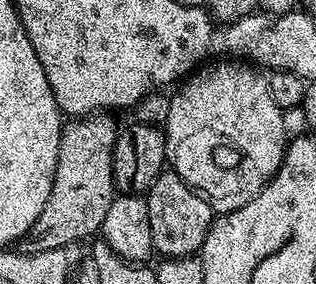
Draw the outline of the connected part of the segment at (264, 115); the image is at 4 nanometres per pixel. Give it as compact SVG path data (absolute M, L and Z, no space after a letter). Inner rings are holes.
M222 58L199 67L181 85L183 88L169 97L170 109L164 125L167 161L172 165L172 171L185 184L205 196L210 202L210 207L218 214L240 210L240 206L252 202L252 198L260 194L262 187L274 179L282 160L286 157L288 135L286 136L286 120L282 117L285 116L284 109L276 106L270 81L261 74L263 75L257 67L249 63ZM218 148L231 148L236 155L242 156L239 168L217 168L214 163L218 160Z

